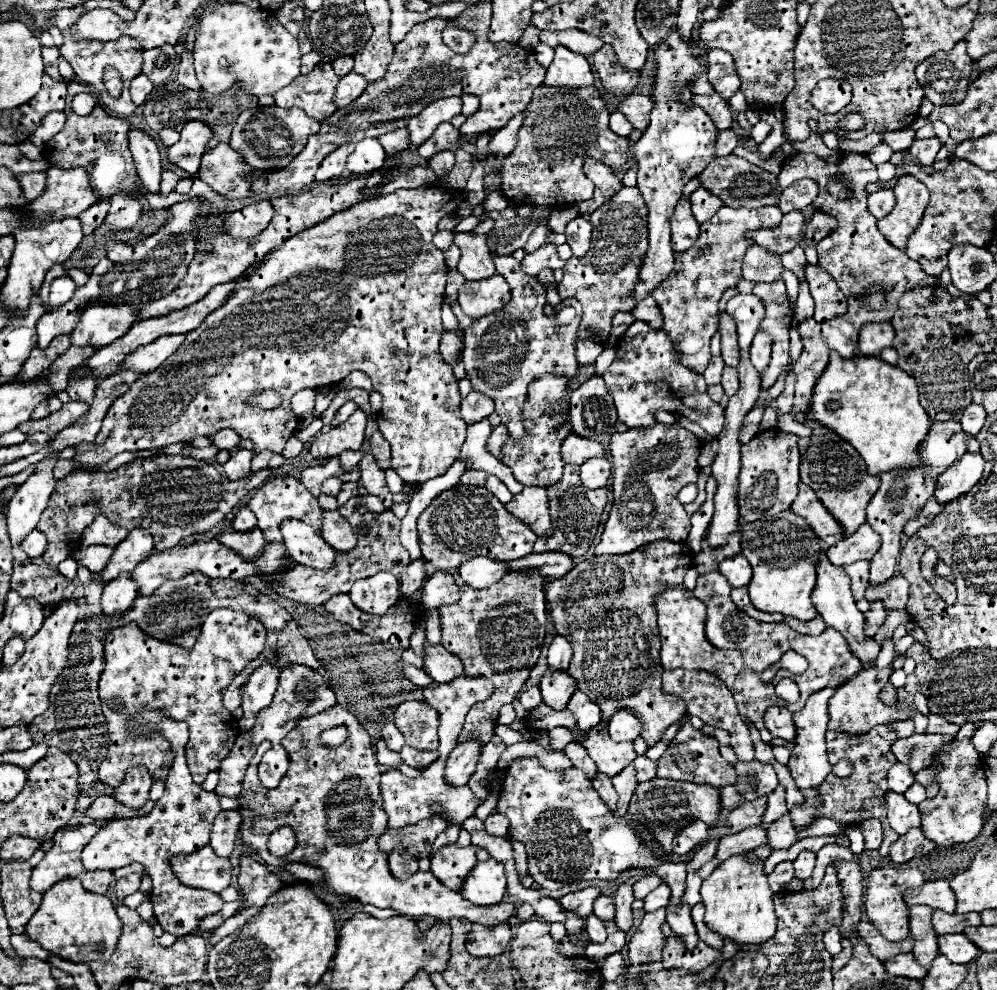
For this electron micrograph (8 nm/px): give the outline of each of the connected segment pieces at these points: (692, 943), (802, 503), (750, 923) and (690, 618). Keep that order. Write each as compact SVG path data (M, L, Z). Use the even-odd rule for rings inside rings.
M514 759L510 767L506 769L504 787L500 791L500 801L496 807L498 813L504 813L510 819L510 837L518 839L526 845L528 853L528 869L530 875L536 879L536 883L542 889L562 889L568 883L578 881L592 881L592 879L604 879L604 881L616 881L620 883L620 877L624 877L628 871L638 869L642 873L654 873L658 875L672 891L670 903L666 907L666 921L672 927L672 931L684 939L688 949L694 949L698 943L698 933L694 929L694 921L690 917L690 905L682 903L682 895L686 889L686 863L674 861L668 857L656 855L648 845L644 845L642 837L636 833L632 819L628 817L616 817L610 813L606 803L600 799L596 789L592 787L592 781L576 767L564 769L564 771L548 771L540 765L538 759Z
M802 483L798 487L800 487L800 493L790 509L796 515L800 515L824 543L840 541L844 537L840 523L836 523L836 519L828 513L828 509L824 509L824 505L816 497L816 493L812 493L812 489L808 489Z
M746 853L736 855L726 859L718 869L714 869L714 873L702 883L702 903L706 907L706 915L704 915L704 923L708 925L710 931L718 933L724 939L734 941L736 945L744 947L744 945L764 945L768 939L774 937L776 933L776 913L774 913L774 903L772 903L772 891L768 887L766 875L764 875L764 863L762 861L754 861L750 863L746 859Z
M684 585L666 587L664 593L656 595L652 599L658 615L658 631L660 631L660 659L664 669L702 669L716 677L720 677L728 687L734 685L734 679L738 671L742 669L742 653L740 651L720 651L714 645L708 643L704 637L704 623L706 623L706 605L698 601L692 591L688 591Z

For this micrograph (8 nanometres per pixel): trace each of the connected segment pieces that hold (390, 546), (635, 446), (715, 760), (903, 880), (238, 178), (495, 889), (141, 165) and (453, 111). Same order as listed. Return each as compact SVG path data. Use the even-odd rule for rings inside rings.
M352 497L338 511L352 525L352 529L358 535L356 549L352 553L340 553L335 559L334 567L328 569L328 571L316 571L316 569L308 569L308 567L302 567L302 565L292 565L284 573L266 577L266 583L274 591L278 591L278 595L282 595L290 601L296 601L296 603L324 605L332 595L350 593L352 583L358 581L358 579L372 577L380 571L389 571L393 575L400 575L409 565L411 561L408 552L399 543L401 521L398 518L395 519L396 516L391 510L387 509L381 514L370 513L366 503L362 501L362 497ZM390 517L392 518L391 521L389 521ZM383 523L384 527L377 527L377 525Z
M654 423L652 427L628 429L626 433L614 433L610 439L610 455L614 463L614 505L602 535L602 541L596 545L596 555L624 555L640 549L646 543L668 539L668 541L686 541L690 533L690 515L684 511L684 505L678 501L678 491L698 479L698 455L700 441L690 431L680 425L662 425Z
M686 717L686 723L684 727L678 731L678 735L674 737L674 741L670 743L670 747L666 749L666 753L658 759L658 777L664 777L664 779L676 779L676 781L688 781L688 783L698 783L698 785L712 785L716 789L722 789L724 785L734 785L736 781L736 771L734 767L720 755L718 751L718 741L704 735L702 731L694 729L690 723L688 723L688 717Z
M878 867L872 869L866 877L866 899L864 899L864 913L868 921L874 923L874 927L888 939L888 941L900 941L910 935L908 929L908 905L904 903L902 895L908 887L920 887L924 883L920 869L894 869L894 867Z
M218 143L218 147L204 153L200 163L200 179L226 199L244 199L250 195L252 179L262 173L258 171L242 177L240 167L242 171L246 169L246 165L240 165L238 153L230 147L230 143Z
M496 859L476 863L460 887L460 895L474 905L496 905L506 895L504 865Z
M132 127L128 133L128 149L134 157L134 165L142 183L150 189L150 193L158 193L162 163L160 163L160 151L156 141L140 127Z
M446 97L446 99L438 99L434 103L430 103L418 117L412 117L408 121L408 129L410 129L410 137L412 143L418 147L424 141L428 141L436 127L444 121L450 121L452 117L460 115L462 111L462 99L460 97Z

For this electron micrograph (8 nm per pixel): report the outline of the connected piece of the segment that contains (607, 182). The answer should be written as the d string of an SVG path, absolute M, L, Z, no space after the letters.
M594 157L584 159L584 173L596 185L596 189L592 199L578 203L578 209L580 213L594 213L600 205L604 205L604 201L608 201L608 197L612 197L612 193L616 193L622 187L622 183L618 175L612 169L608 169L608 165L600 163Z

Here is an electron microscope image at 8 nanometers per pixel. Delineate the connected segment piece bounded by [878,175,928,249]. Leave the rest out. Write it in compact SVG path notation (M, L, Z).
M904 175L904 177L898 179L894 193L896 193L896 207L894 207L894 211L888 217L884 217L884 219L878 221L878 229L886 237L886 241L890 241L894 247L906 249L908 237L918 229L918 225L922 221L922 215L924 215L924 209L928 205L928 189L916 177Z

